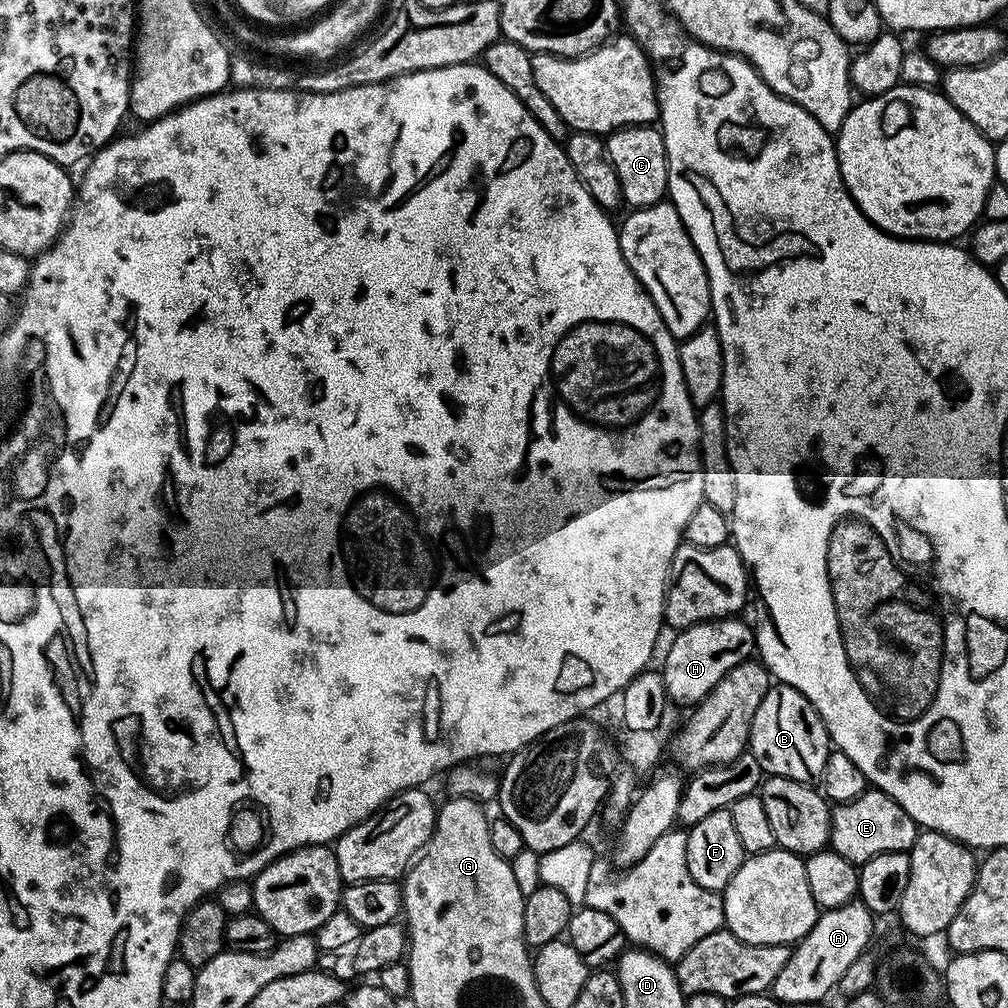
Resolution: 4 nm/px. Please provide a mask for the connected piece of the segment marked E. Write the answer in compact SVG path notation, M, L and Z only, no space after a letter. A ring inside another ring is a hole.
M869 787L861 796L845 804L837 804L832 808L832 834L830 837L831 851L842 854L857 866L870 858L887 852L911 853L918 835L916 821L880 789Z

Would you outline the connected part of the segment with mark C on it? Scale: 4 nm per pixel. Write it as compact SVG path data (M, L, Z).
M632 124L607 133L608 161L622 182L624 204L629 209L645 208L661 203L668 196L668 155L664 145L664 133L659 127L647 124Z

